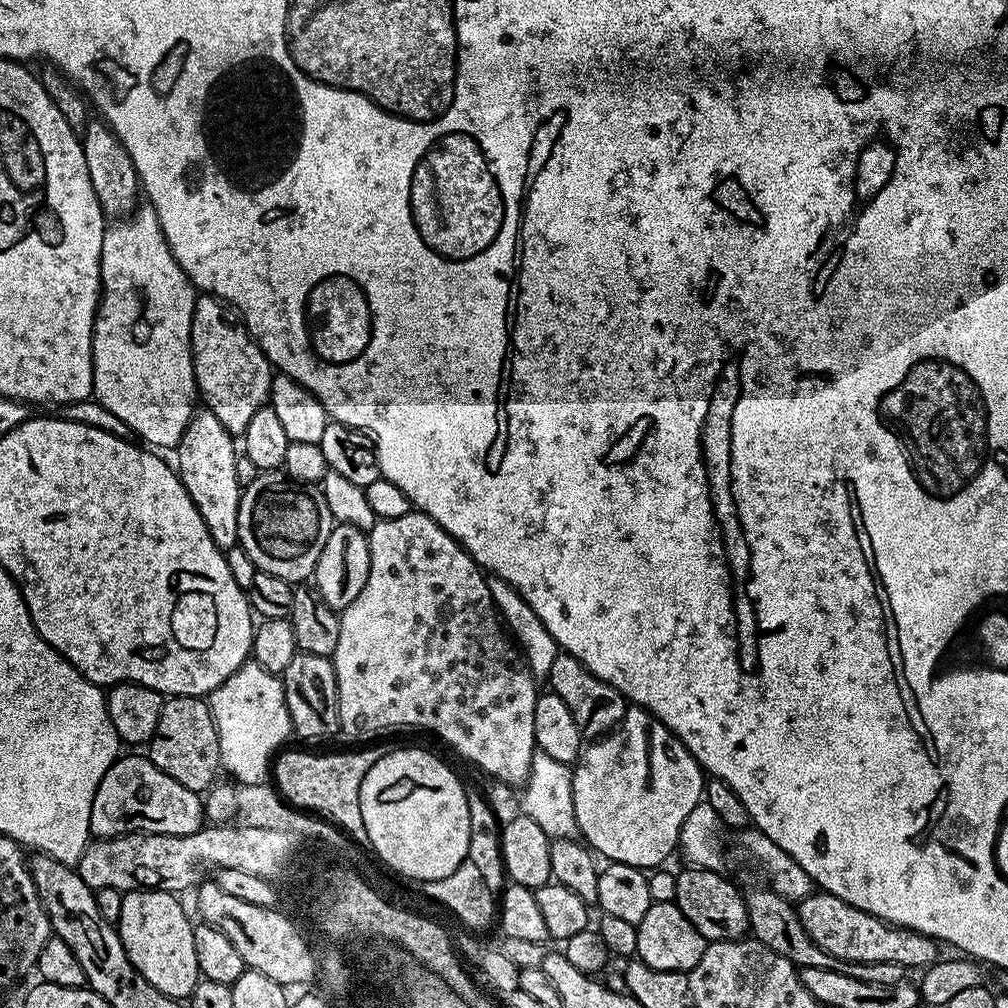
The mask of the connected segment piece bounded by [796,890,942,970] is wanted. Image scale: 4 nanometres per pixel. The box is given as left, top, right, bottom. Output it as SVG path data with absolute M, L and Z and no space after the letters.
M814 890L806 899L799 901L796 913L806 934L810 934L815 944L826 950L826 954L834 954L834 958L842 958L846 962L894 962L905 970L912 970L912 968L923 970L935 964L942 956L941 945L926 934L918 934L909 928L888 924L874 914L866 914L866 910L858 910L858 906L850 906L850 902L842 902L842 898L829 892Z

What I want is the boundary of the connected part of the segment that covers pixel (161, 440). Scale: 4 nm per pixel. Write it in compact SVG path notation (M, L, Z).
M151 206L137 207L131 216L113 224L116 225L113 228L111 225L102 238L100 306L96 310L96 325L92 331L92 391L102 407L120 416L130 432L140 435L139 439L145 445L172 450L192 421L192 399L195 401L198 396L190 338L198 292L182 266L178 266L162 234L158 214Z

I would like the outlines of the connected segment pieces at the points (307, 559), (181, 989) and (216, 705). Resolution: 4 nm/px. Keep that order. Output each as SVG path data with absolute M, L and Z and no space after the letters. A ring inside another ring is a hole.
M283 471L260 472L242 488L240 505L238 506L238 544L250 554L250 562L261 572L275 574L293 586L307 581L316 571L316 563L322 554L322 546L326 546L326 538L330 538L334 521L330 514L330 506L326 506L326 498L319 487L311 484L300 484L291 480Z
M139 890L124 893L122 898L122 914L118 931L120 941L135 966L136 972L154 986L154 990L162 990L170 998L184 1002L191 997L194 986L202 979L198 970L198 954L194 954L194 924L188 921L184 908L177 897L170 892L157 890Z
M249 662L234 670L234 674L230 674L222 686L209 692L206 699L218 730L223 771L241 780L239 783L244 786L269 783L270 765L288 744L288 736L293 735L283 679L258 663Z

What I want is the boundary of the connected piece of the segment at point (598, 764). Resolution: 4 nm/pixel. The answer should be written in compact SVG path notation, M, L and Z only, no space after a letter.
M635 706L629 707L625 711L624 716L620 719L619 724L612 729L611 732L599 737L595 742L583 749L579 760L574 765L572 773L572 793L574 794L574 814L576 815L576 826L579 835L583 837L593 853L605 856L605 861L615 862L618 864L629 864L641 870L656 870L661 867L660 864L667 858L671 852L677 851L680 843L680 835L682 834L682 822L686 822L686 817L690 815L690 810L694 810L694 806L698 806L704 800L704 789L706 787L706 773L700 764L690 754L690 750L686 750L684 743L671 732L666 725L660 720L654 720L642 708Z

